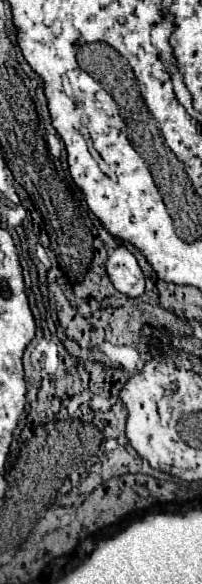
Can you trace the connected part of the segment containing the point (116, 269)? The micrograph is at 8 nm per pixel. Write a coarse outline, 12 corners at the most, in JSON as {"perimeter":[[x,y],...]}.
{"perimeter":[[119,245],[105,259],[117,291],[129,297],[145,293],[143,271],[135,255]]}

